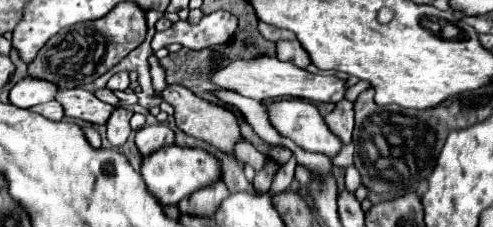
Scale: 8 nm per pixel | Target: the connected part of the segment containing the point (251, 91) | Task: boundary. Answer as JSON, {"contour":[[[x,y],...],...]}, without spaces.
{"contour":[[[266,57],[266,59],[252,59],[250,63],[238,61],[230,63],[222,71],[214,73],[212,79],[216,85],[236,91],[244,97],[252,97],[256,101],[268,99],[268,97],[284,97],[284,99],[306,99],[312,103],[338,103],[346,97],[346,81],[338,79],[336,75],[314,75],[306,69],[294,67],[294,63],[288,61],[278,61],[276,57]]]}

